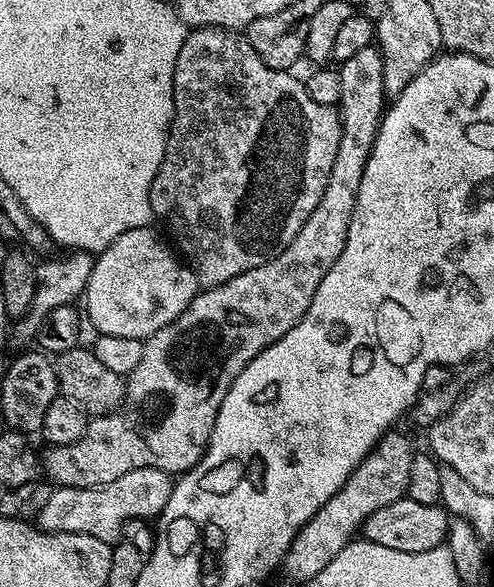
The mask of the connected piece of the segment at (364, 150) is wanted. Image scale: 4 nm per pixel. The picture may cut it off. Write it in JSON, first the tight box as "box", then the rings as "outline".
{"box":[40,45,388,488],"outline":[[[377,45],[356,52],[352,60],[341,63],[337,67],[340,76],[340,100],[336,107],[342,123],[340,146],[336,152],[336,160],[332,160],[332,172],[328,172],[328,184],[324,188],[324,196],[320,196],[320,204],[312,208],[312,216],[304,220],[300,232],[272,260],[236,276],[219,286],[203,289],[160,332],[145,339],[144,356],[140,356],[140,364],[125,379],[126,397],[122,405],[112,414],[99,414],[91,417],[86,423],[84,436],[72,444],[50,446],[47,454],[40,458],[40,466],[48,477],[54,481],[55,487],[92,488],[112,484],[124,472],[132,472],[136,468],[160,468],[160,472],[168,472],[172,476],[181,476],[191,470],[201,460],[202,453],[212,436],[212,428],[216,424],[216,416],[220,412],[220,404],[224,404],[224,396],[228,396],[228,388],[232,388],[232,380],[244,372],[244,368],[264,348],[268,348],[284,332],[288,332],[308,312],[308,304],[312,304],[312,296],[316,288],[320,288],[320,280],[328,276],[328,268],[336,264],[340,252],[344,252],[344,240],[348,236],[348,224],[352,220],[352,212],[356,204],[356,192],[360,192],[360,180],[364,176],[364,168],[368,164],[368,156],[372,152],[372,144],[378,135],[378,126],[388,102],[384,93],[384,64],[382,52]]]}

